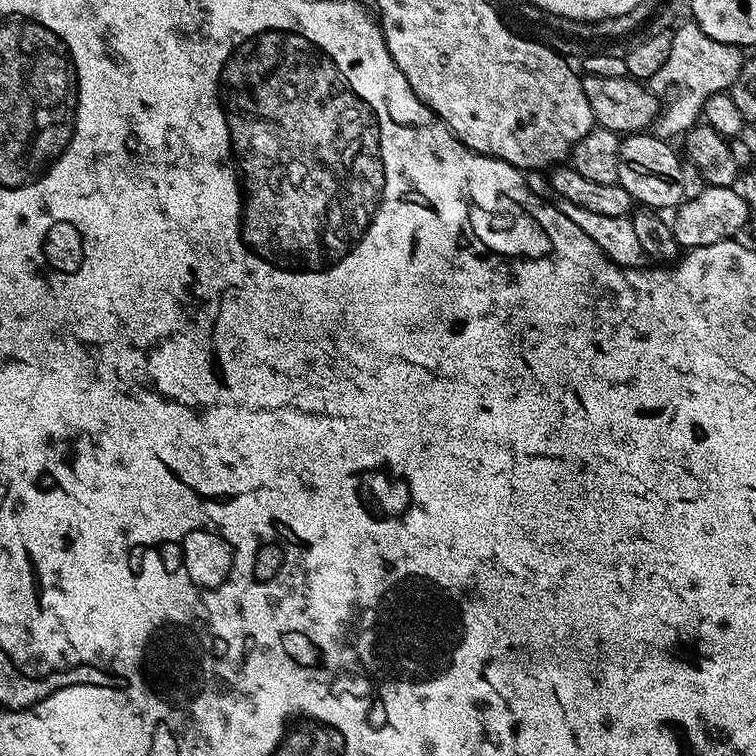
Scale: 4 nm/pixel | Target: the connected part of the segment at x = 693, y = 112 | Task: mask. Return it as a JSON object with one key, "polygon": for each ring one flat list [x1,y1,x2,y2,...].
{"polygon":[[694,22,681,23,672,32,670,58,666,58,662,70,658,70,658,74,654,74,650,81,652,93,656,95,657,100,660,102,660,115,657,116,654,125,655,135,671,141,672,136,676,136,676,138,683,137,685,132,695,128,704,111,706,98,710,98,719,92,728,92,734,78,738,78,738,70,742,70,746,59,745,53,742,54,740,51,741,49,737,45,710,38,710,34,703,32]]}

